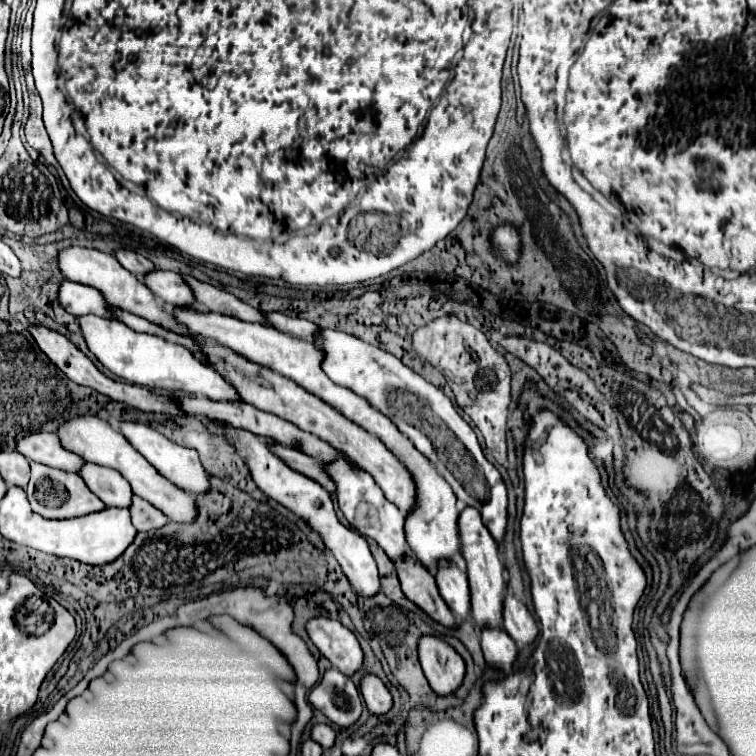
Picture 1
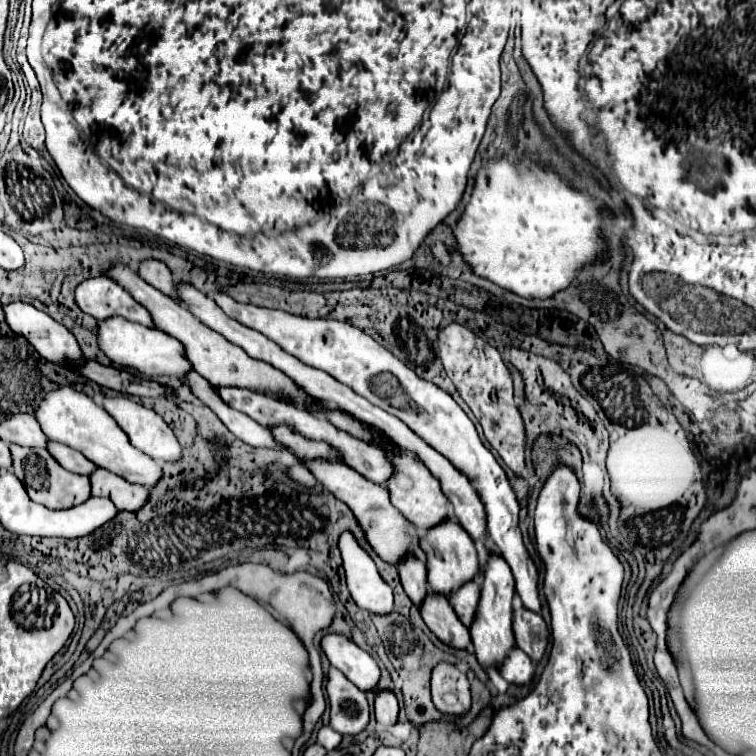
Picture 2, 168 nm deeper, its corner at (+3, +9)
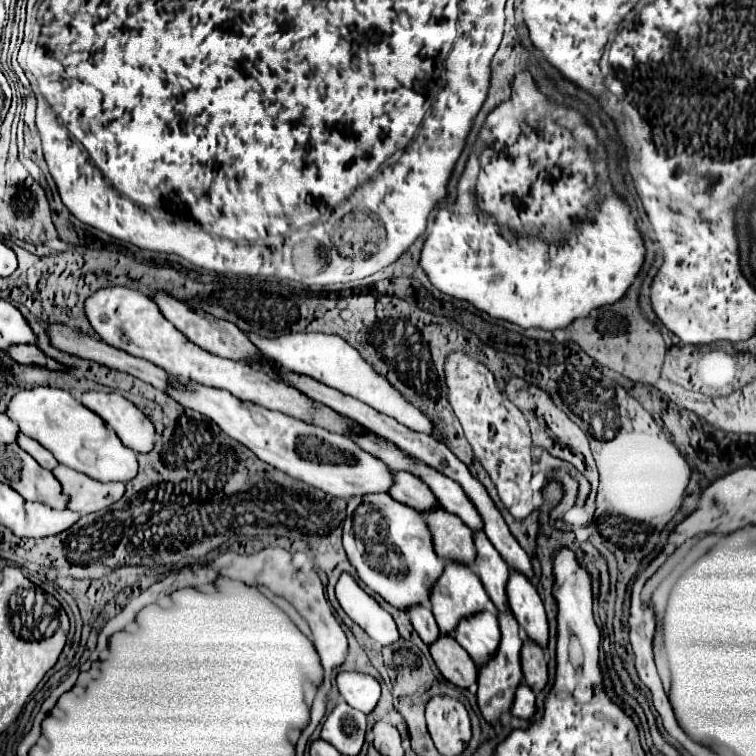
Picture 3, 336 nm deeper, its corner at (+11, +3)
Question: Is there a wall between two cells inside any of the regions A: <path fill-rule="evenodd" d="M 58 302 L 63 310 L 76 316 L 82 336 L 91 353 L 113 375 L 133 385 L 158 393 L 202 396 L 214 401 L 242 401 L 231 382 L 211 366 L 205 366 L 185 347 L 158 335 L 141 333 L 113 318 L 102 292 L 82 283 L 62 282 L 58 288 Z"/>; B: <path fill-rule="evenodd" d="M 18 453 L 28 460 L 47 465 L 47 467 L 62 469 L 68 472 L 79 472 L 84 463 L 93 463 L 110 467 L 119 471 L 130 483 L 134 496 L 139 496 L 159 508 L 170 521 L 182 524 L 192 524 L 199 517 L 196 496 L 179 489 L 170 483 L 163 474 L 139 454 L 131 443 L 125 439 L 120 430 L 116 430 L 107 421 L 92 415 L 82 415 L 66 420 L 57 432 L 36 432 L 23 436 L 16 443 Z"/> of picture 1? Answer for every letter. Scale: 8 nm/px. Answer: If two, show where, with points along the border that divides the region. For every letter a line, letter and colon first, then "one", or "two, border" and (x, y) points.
A: two, border (76, 316), (89, 313), (103, 317), (112, 317)
B: two, border (57, 432), (59, 441), (69, 450), (78, 454), (85, 462)

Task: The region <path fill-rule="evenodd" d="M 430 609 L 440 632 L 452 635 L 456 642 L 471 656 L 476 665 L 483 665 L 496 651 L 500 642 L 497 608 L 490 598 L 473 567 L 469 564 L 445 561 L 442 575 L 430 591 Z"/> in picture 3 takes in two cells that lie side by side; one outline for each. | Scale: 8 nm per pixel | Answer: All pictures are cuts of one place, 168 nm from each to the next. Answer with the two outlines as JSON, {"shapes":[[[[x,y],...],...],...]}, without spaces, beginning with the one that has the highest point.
{"shapes":[[[[449,560],[445,561],[442,575],[433,584],[429,602],[440,632],[451,635],[454,633],[460,619],[463,619],[464,616],[475,614],[475,612],[481,612],[484,607],[489,605],[490,598],[473,567],[470,567],[469,564]]],[[[490,602],[481,612],[464,616],[451,635],[476,665],[483,665],[500,642],[497,608]]]]}

